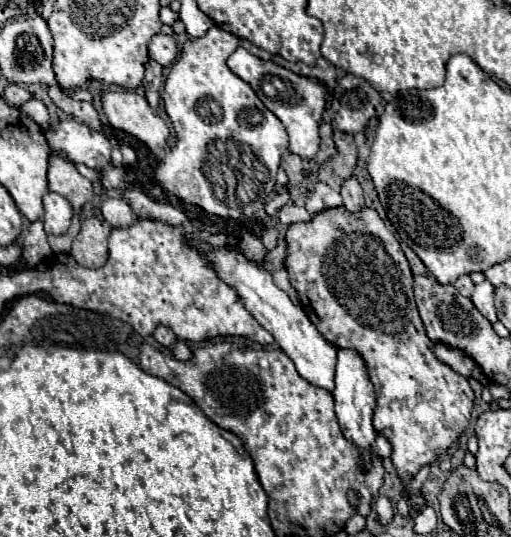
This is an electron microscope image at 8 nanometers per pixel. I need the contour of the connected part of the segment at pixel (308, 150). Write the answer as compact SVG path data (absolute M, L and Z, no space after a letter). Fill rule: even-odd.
M238 47L228 57L226 65L242 81L246 81L256 91L260 101L282 121L282 125L286 127L286 131L290 135L290 151L304 157L304 159L314 157L318 153L318 145L320 145L318 125L320 125L322 111L324 111L326 89L312 79L300 77L300 75L296 75L296 73L284 69L284 67L274 65L272 61L262 61L242 47Z

